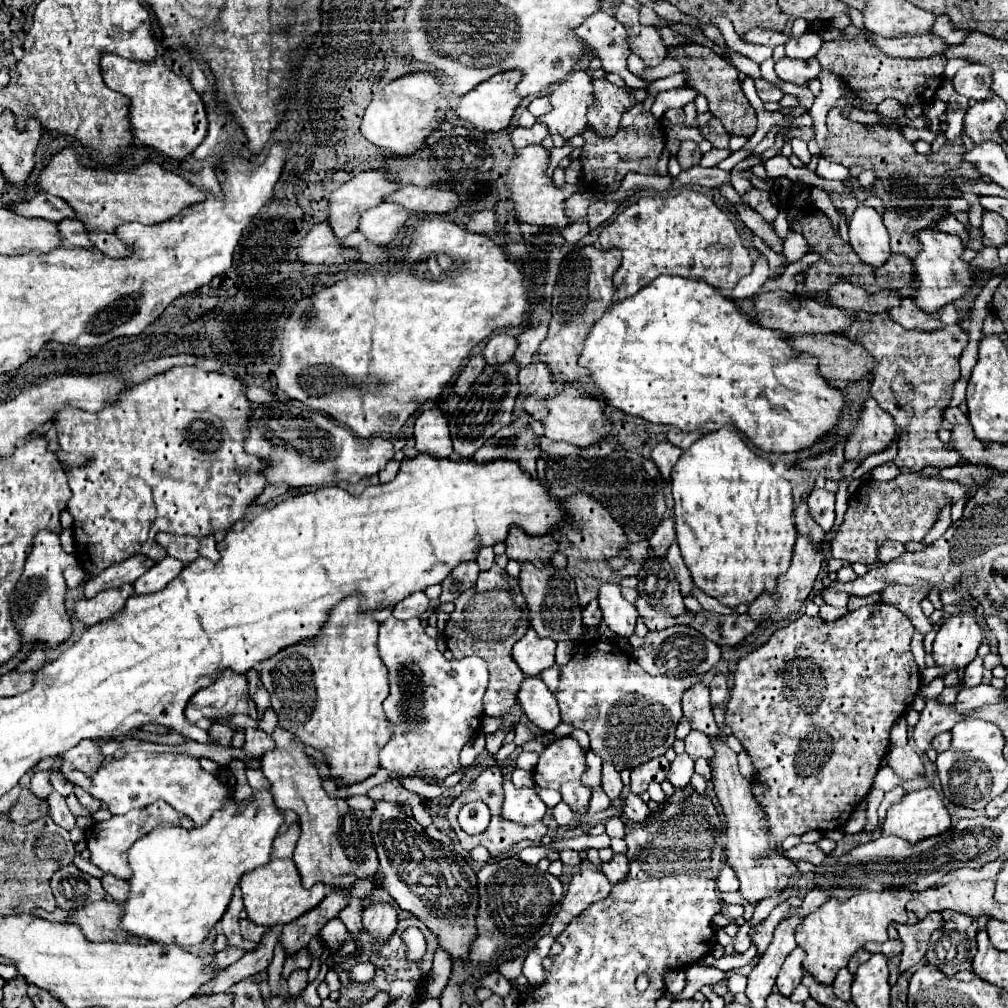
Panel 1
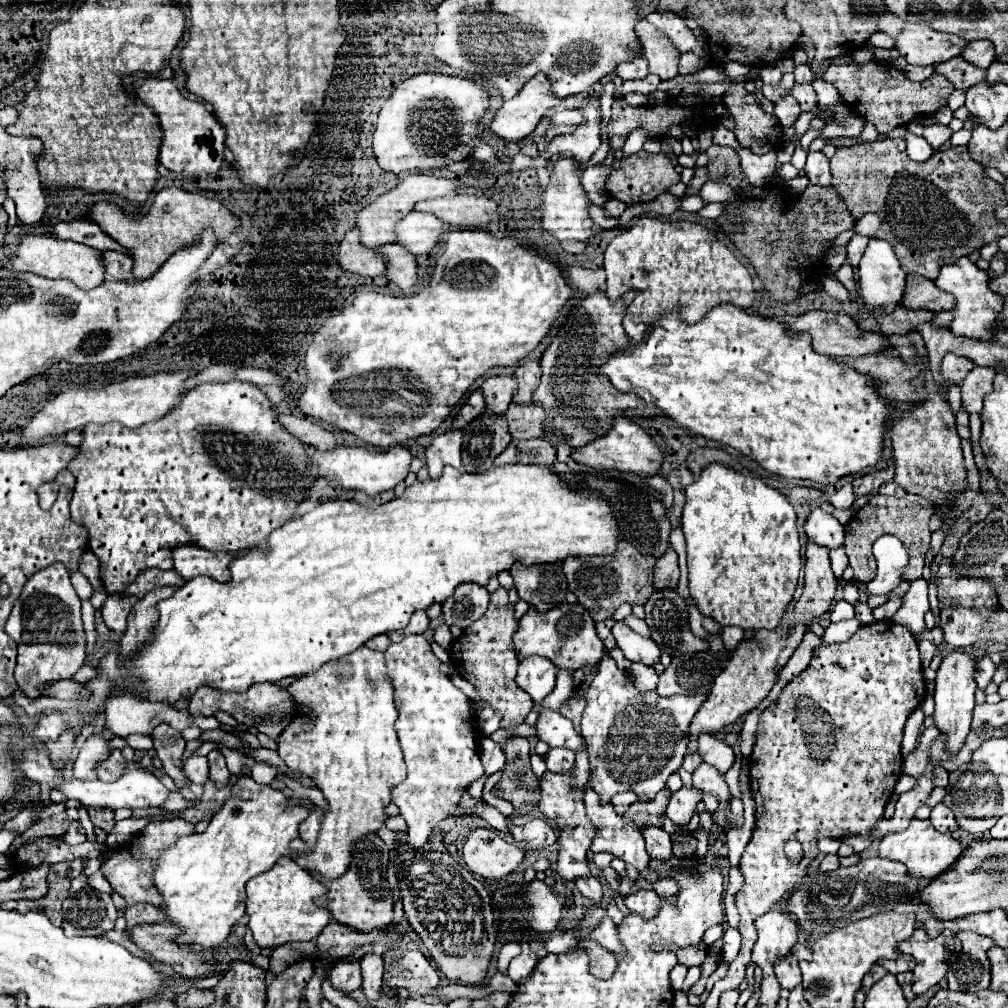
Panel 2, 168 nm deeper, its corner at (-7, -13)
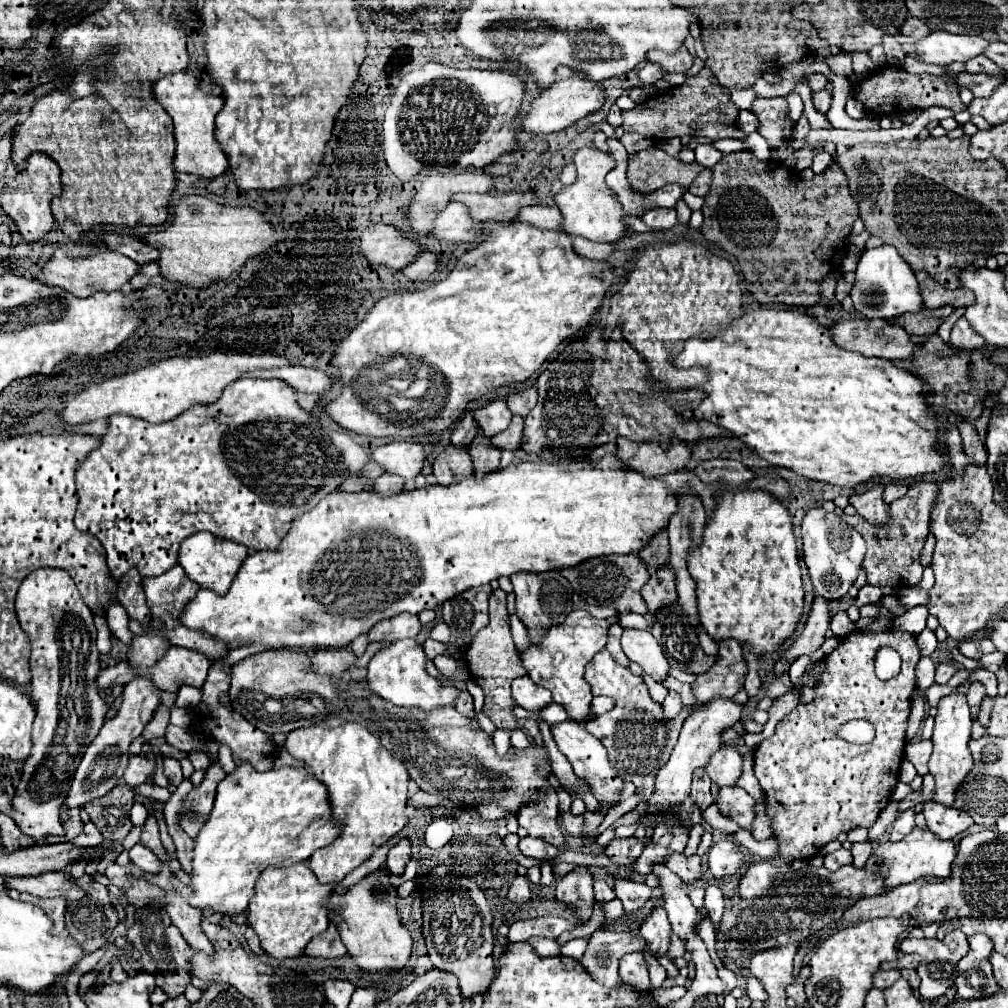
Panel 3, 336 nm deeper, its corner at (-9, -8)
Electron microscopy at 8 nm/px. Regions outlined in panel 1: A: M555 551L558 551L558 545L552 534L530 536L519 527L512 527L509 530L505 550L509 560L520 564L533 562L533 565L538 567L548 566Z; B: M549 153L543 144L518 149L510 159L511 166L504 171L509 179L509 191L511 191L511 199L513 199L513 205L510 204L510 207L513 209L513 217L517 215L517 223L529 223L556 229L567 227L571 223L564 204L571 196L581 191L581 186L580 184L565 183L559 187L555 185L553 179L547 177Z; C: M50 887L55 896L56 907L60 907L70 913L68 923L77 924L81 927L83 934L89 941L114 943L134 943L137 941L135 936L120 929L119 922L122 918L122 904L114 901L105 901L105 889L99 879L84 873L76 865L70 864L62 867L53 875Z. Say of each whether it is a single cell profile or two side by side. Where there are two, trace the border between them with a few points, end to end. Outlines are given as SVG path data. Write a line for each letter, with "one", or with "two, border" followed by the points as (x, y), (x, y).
A: one
B: one
C: two, border (104, 900), (100, 899), (86, 903), (80, 908), (69, 912)

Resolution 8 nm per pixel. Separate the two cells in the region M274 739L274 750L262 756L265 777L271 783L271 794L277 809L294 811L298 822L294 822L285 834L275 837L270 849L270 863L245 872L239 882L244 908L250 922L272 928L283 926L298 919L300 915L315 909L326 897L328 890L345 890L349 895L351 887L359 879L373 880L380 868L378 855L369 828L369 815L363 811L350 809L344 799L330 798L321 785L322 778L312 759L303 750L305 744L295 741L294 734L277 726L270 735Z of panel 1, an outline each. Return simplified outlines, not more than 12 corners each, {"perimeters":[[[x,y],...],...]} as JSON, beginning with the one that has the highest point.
{"perimeters":[[[277,726],[262,756],[277,809],[298,815],[302,885],[349,895],[380,868],[369,815],[327,795]],[[299,823],[275,837],[270,863],[239,882],[250,922],[283,926],[315,909],[294,866]]]}

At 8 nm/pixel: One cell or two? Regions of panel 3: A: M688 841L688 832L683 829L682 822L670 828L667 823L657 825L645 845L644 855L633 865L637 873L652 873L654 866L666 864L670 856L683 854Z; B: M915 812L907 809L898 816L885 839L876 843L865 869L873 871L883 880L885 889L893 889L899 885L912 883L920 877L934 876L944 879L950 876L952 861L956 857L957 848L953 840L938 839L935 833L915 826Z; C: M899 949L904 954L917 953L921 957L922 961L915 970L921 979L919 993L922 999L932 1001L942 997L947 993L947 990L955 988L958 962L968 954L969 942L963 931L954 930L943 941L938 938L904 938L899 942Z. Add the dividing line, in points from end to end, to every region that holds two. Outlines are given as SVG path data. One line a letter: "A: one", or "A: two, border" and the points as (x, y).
A: one
B: two, border (915, 826), (900, 840), (892, 842), (889, 839), (885, 839)
C: one

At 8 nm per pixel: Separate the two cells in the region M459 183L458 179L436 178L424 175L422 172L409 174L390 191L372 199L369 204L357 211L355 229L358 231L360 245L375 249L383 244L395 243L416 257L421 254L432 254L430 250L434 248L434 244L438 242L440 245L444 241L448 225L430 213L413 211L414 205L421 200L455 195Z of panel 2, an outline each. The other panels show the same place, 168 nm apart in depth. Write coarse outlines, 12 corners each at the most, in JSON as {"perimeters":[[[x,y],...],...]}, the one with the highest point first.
{"perimeters":[[[409,174],[357,211],[360,245],[395,243],[421,200],[455,195],[458,179]],[[427,212],[395,223],[395,244],[430,255],[448,225]]]}

